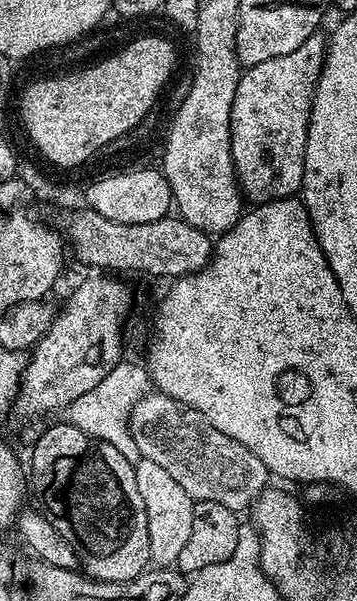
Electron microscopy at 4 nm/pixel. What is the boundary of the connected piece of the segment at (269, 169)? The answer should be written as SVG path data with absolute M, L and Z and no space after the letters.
M316 33L297 45L293 53L269 57L269 61L261 61L261 65L240 74L231 114L231 156L239 190L252 204L289 199L302 192L305 141L309 137L313 97L327 56L327 41L326 34Z

